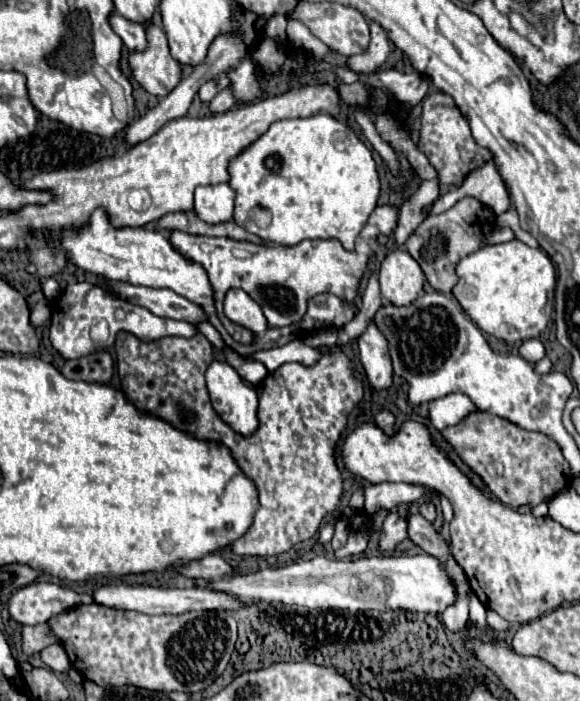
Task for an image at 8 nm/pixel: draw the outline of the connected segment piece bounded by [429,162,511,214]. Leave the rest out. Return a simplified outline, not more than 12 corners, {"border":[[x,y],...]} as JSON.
{"border":[[495,164],[471,172],[459,188],[429,208],[449,210],[465,196],[479,198],[495,214],[511,206]]}

